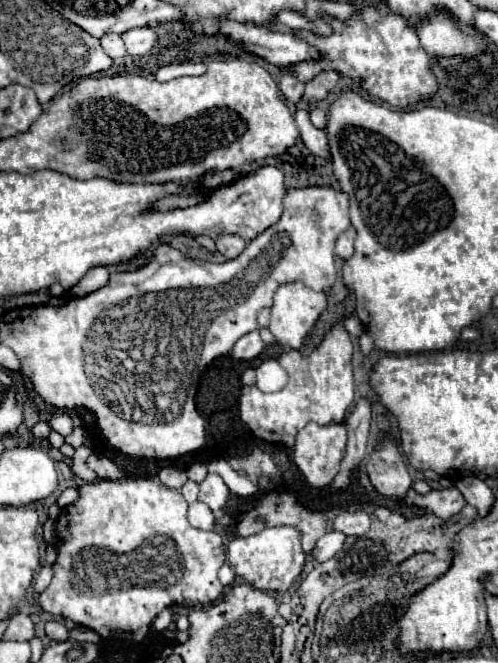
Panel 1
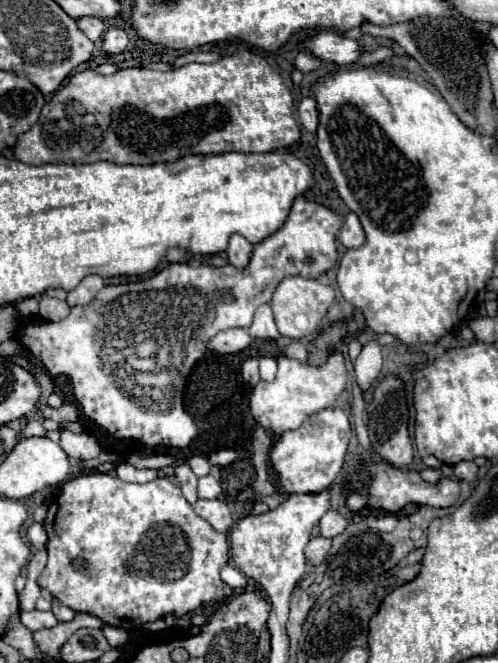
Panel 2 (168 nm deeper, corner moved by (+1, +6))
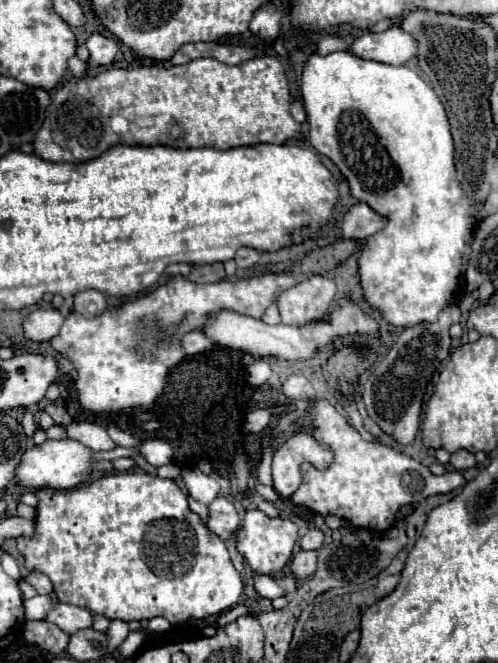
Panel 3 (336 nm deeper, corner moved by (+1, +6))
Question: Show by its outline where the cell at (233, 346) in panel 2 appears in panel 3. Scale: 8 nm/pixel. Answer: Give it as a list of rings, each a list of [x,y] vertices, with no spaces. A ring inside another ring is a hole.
[[[193,331],[193,333],[185,333],[181,337],[181,349],[187,355],[195,355],[195,353],[203,353],[205,349],[209,349],[213,343],[201,333],[201,331]]]

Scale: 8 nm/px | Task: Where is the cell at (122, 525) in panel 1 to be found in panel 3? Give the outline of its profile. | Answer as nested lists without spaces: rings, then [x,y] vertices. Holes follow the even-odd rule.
[[[127,471],[119,475],[107,475],[101,477],[89,485],[75,487],[69,491],[53,491],[53,489],[39,489],[37,493],[37,515],[35,515],[35,535],[33,537],[17,537],[17,549],[25,557],[25,567],[29,571],[39,569],[43,571],[59,597],[61,603],[71,603],[77,607],[85,607],[97,615],[103,615],[107,619],[121,619],[121,621],[141,621],[141,619],[153,619],[153,617],[165,617],[171,625],[185,623],[187,619],[203,619],[209,615],[217,615],[221,611],[231,609],[239,595],[243,593],[243,581],[239,571],[233,567],[225,543],[207,529],[207,525],[201,523],[199,515],[195,515],[187,505],[187,495],[179,489],[179,485],[171,479],[161,479],[157,475],[149,475],[143,471]]]

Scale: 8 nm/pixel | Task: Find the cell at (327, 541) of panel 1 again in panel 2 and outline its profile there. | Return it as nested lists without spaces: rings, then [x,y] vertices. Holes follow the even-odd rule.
[[[321,535],[313,537],[313,539],[309,541],[307,549],[305,549],[307,561],[309,561],[309,563],[313,563],[313,565],[319,565],[319,563],[325,559],[325,555],[327,555],[327,551],[329,551],[329,549],[331,549],[331,539],[321,537]]]

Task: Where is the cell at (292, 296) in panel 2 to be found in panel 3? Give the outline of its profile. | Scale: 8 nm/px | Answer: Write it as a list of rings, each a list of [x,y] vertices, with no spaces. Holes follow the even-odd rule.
[[[313,275],[283,291],[277,299],[281,323],[305,325],[313,319],[323,319],[335,301],[335,281],[323,275]]]

